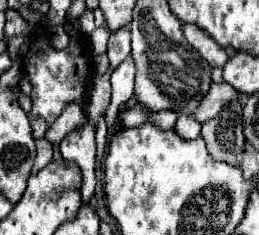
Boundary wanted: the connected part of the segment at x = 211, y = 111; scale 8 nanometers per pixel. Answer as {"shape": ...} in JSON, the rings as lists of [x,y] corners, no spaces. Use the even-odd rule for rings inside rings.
{"shape":[[[227,82],[223,84],[213,84],[211,90],[205,94],[201,106],[197,108],[197,120],[199,122],[205,122],[205,120],[211,120],[215,118],[229,102],[235,102],[235,100],[241,100],[243,96],[237,94],[237,90],[233,90]]]}

